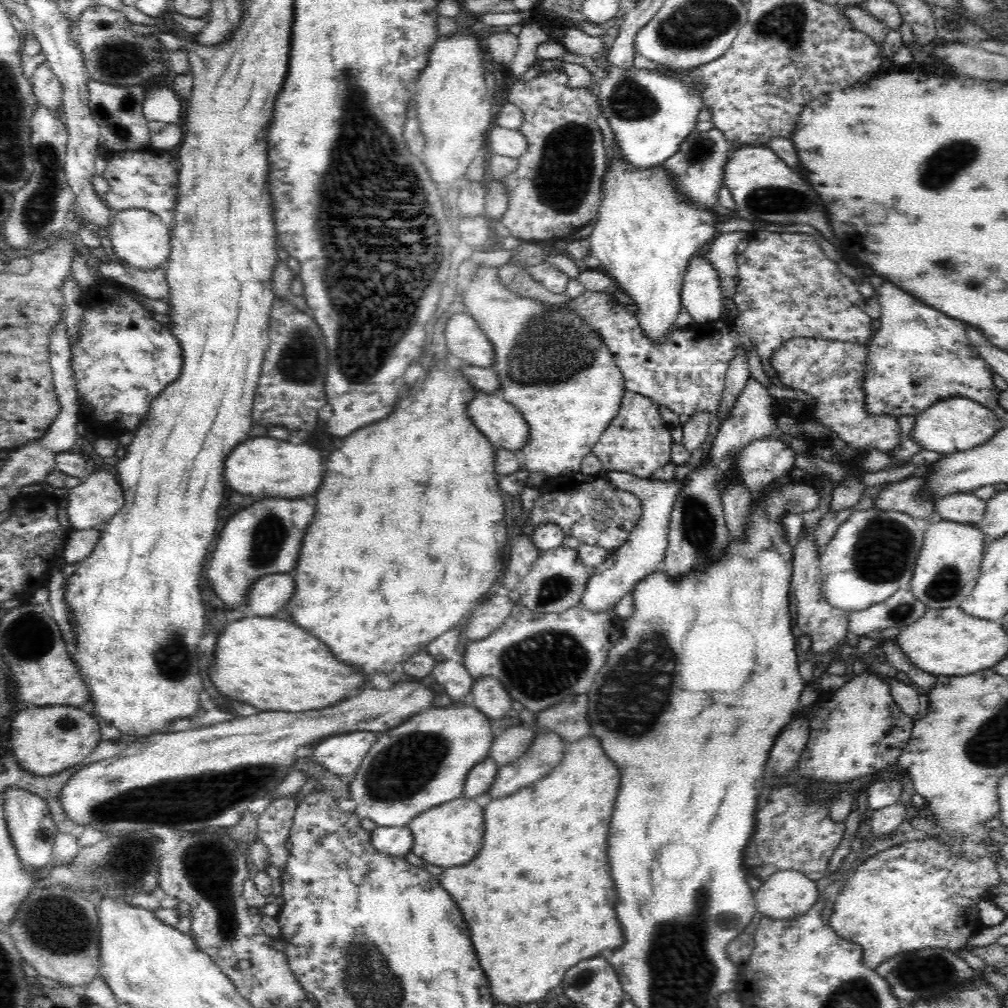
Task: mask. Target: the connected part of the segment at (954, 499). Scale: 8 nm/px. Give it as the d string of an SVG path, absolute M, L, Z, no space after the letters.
M974 493L946 495L936 500L935 508L943 520L958 523L978 523L983 518L987 501L976 497Z

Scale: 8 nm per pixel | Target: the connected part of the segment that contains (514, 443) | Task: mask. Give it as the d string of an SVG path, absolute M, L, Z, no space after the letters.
M476 391L466 414L495 447L518 452L529 441L526 419L499 394Z

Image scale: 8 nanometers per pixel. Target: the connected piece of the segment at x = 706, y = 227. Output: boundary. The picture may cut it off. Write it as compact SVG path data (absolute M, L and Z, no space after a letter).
M619 152L616 153L602 182L604 201L601 202L596 224L589 237L591 252L600 261L599 270L617 281L620 290L634 300L638 306L635 317L642 333L654 345L666 341L674 331L676 320L683 309L680 298L688 264L694 255L706 249L706 244L711 242L716 234L716 214L690 205L690 202L677 192L678 187L673 176L663 167L663 163L651 168L634 168L621 158Z

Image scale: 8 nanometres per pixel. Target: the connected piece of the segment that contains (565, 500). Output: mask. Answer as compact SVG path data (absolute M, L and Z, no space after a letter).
M606 470L598 474L573 472L558 477L549 477L538 488L540 496L528 512L528 521L539 527L541 524L557 524L565 536L574 536L589 545L598 545L606 550L615 550L628 540L639 514L639 500L632 493L620 490L611 484Z

